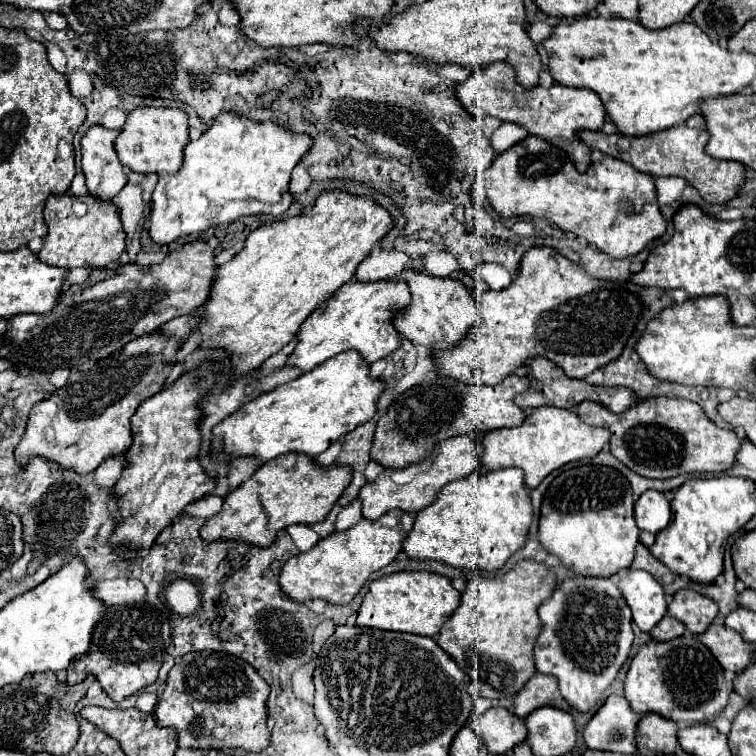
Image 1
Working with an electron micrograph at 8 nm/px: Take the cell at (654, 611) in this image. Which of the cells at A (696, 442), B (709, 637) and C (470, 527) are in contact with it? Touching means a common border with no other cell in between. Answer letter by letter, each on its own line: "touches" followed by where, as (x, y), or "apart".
A: apart
B: apart
C: apart

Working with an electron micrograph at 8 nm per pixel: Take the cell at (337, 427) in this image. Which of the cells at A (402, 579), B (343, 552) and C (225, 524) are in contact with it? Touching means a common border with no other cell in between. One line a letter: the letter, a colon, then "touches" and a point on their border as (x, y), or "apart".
A: apart
B: apart
C: touches (289, 453)

